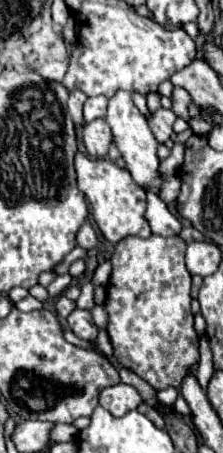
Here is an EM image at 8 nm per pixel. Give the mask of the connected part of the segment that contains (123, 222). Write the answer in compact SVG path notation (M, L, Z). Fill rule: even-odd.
M76 153L74 157L74 167L76 167L76 181L78 189L86 195L92 207L94 221L98 223L100 231L104 237L112 243L118 243L120 239L128 235L138 235L138 237L148 237L152 231L148 227L148 221L144 219L144 207L146 207L146 191L134 183L132 175L126 169L120 169L116 163L108 159L96 159L88 157L84 153Z

